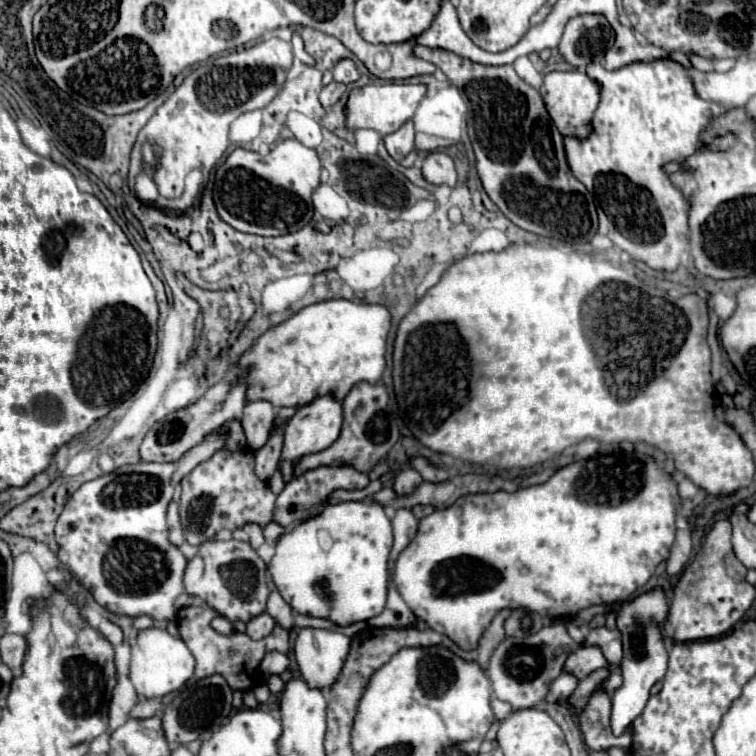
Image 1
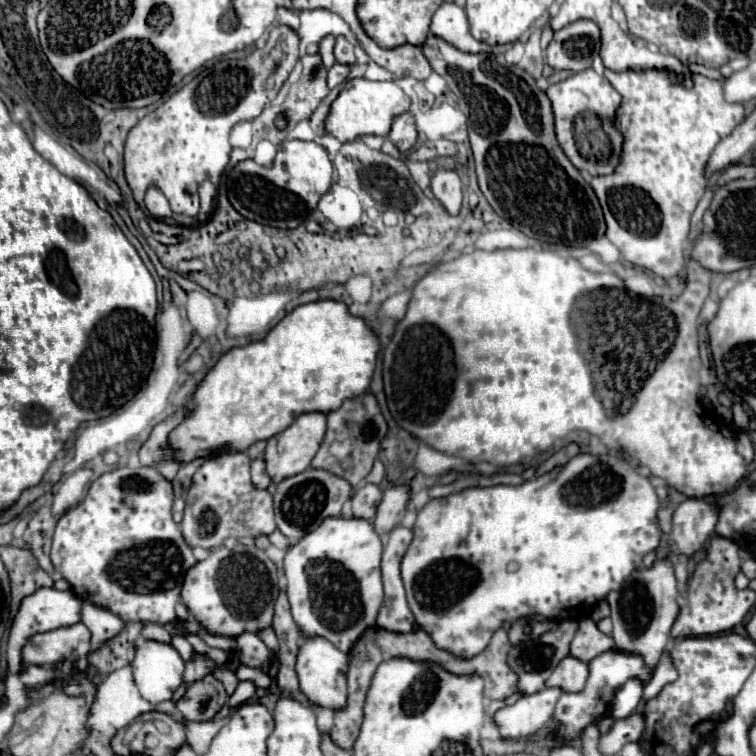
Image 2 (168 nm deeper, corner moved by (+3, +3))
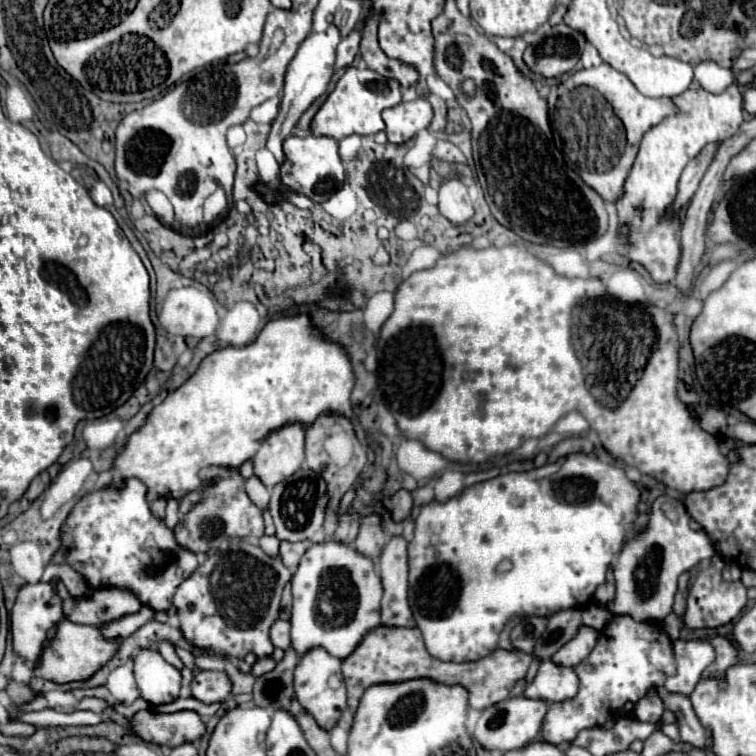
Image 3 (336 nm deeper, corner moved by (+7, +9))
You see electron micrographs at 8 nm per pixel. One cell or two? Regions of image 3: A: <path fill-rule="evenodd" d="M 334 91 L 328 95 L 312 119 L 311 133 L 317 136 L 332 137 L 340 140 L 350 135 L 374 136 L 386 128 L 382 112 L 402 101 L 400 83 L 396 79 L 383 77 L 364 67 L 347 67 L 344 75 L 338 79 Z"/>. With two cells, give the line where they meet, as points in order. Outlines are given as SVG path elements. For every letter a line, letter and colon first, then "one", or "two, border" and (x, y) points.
A: one

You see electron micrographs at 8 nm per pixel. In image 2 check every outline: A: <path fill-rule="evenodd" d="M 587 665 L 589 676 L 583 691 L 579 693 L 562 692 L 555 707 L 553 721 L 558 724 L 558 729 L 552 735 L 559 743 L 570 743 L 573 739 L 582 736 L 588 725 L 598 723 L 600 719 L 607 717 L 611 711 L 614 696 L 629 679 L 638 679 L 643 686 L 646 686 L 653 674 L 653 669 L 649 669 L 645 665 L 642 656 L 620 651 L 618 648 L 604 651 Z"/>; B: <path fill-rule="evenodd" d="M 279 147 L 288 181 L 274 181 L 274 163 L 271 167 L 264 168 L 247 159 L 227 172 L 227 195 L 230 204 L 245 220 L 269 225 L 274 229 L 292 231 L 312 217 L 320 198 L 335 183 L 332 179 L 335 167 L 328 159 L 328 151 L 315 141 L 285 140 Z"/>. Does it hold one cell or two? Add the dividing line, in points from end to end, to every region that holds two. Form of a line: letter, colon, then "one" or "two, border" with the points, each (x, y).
A: one
B: one

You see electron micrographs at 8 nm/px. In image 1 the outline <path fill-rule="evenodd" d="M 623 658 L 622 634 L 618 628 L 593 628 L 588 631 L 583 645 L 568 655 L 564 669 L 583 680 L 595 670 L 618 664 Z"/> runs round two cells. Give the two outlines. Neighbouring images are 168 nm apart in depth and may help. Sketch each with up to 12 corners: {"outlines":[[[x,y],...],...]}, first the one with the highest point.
{"outlines":[[[593,628],[584,645],[601,648],[608,665],[623,658],[618,628]],[[578,645],[564,669],[583,680],[608,667],[601,648]]]}

